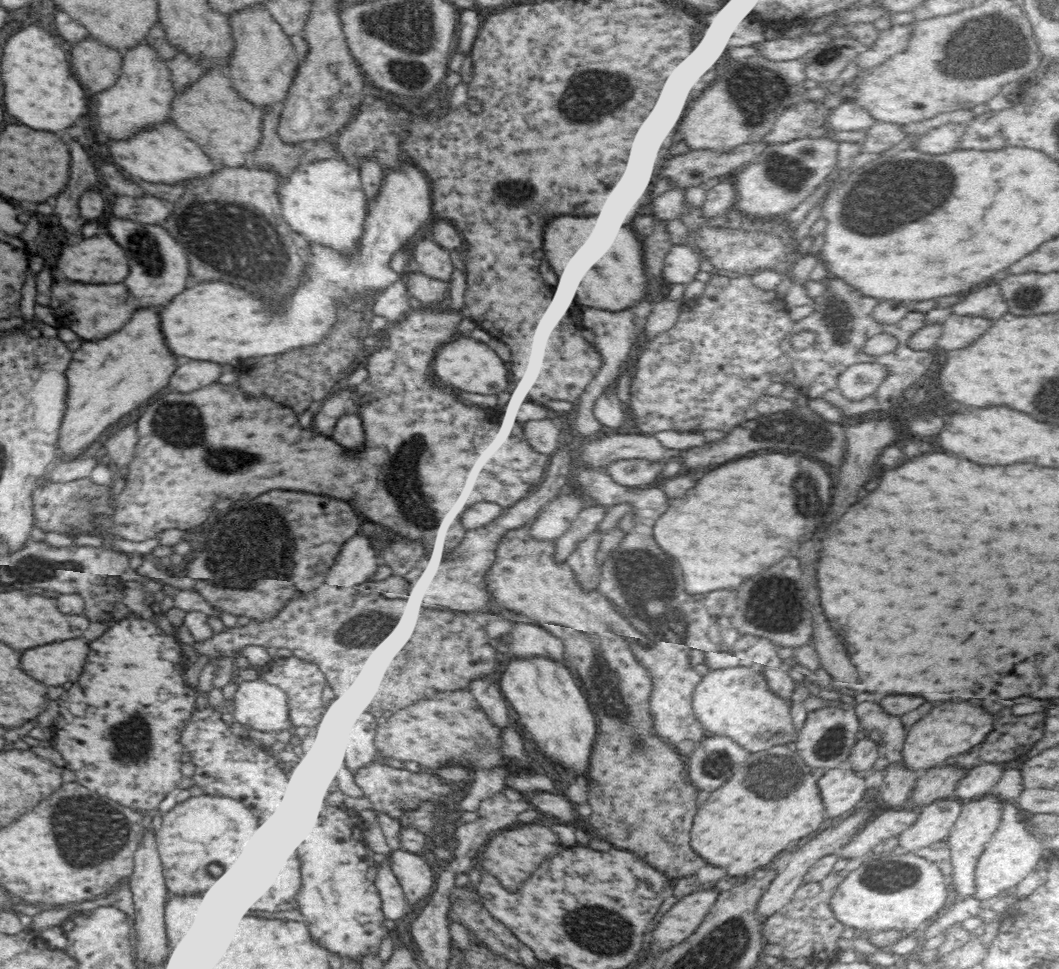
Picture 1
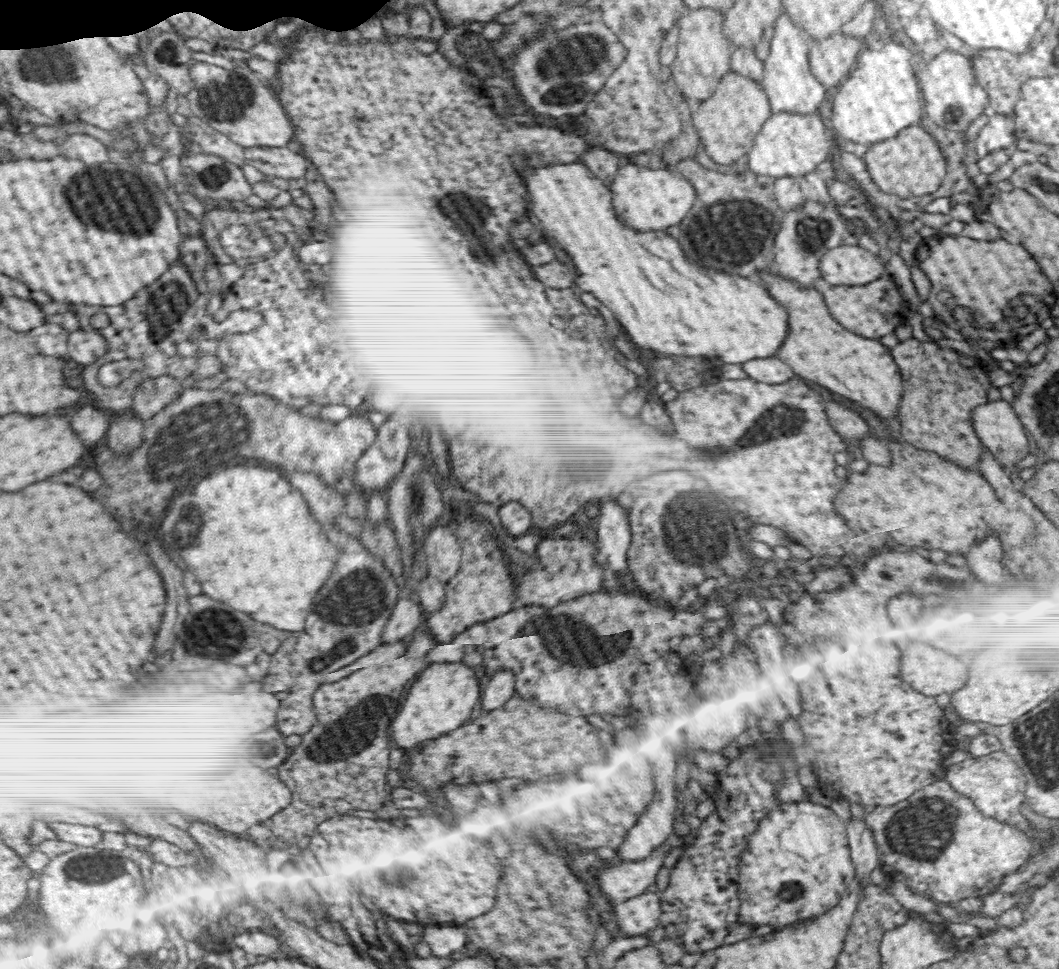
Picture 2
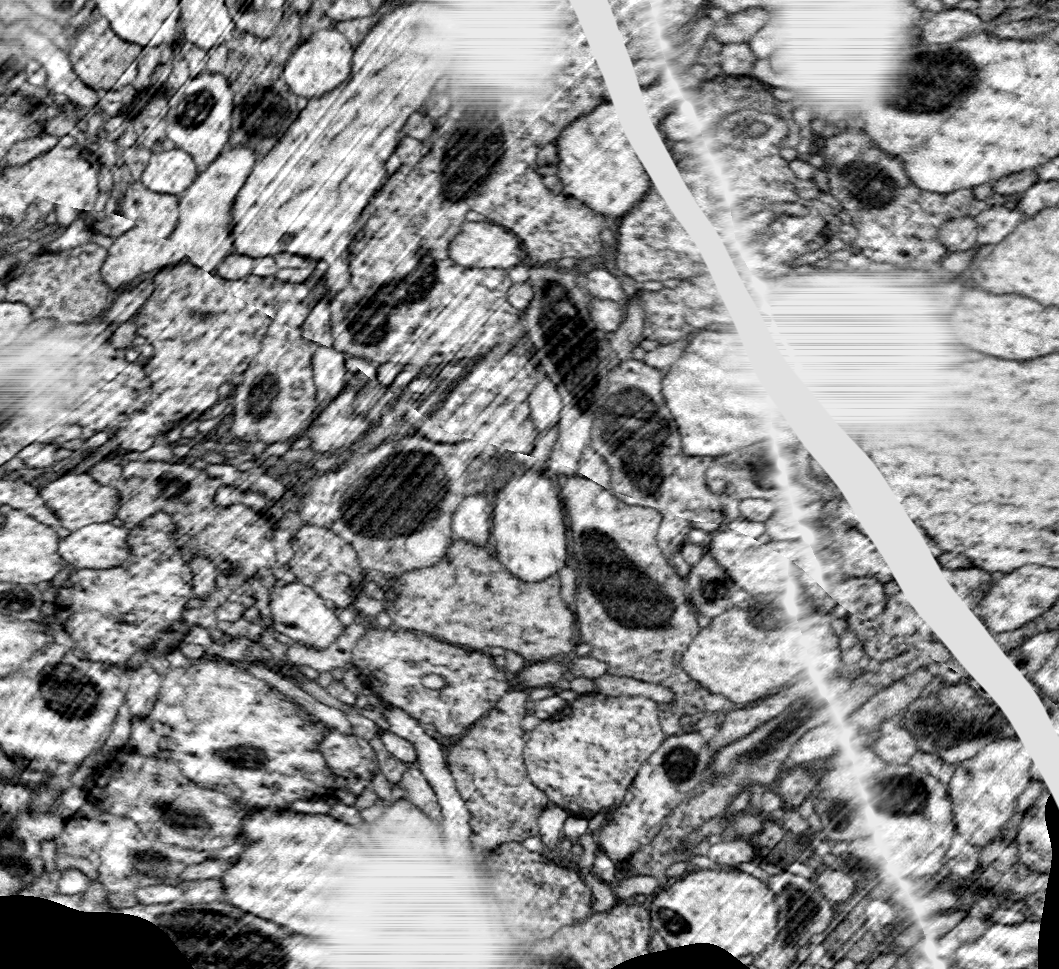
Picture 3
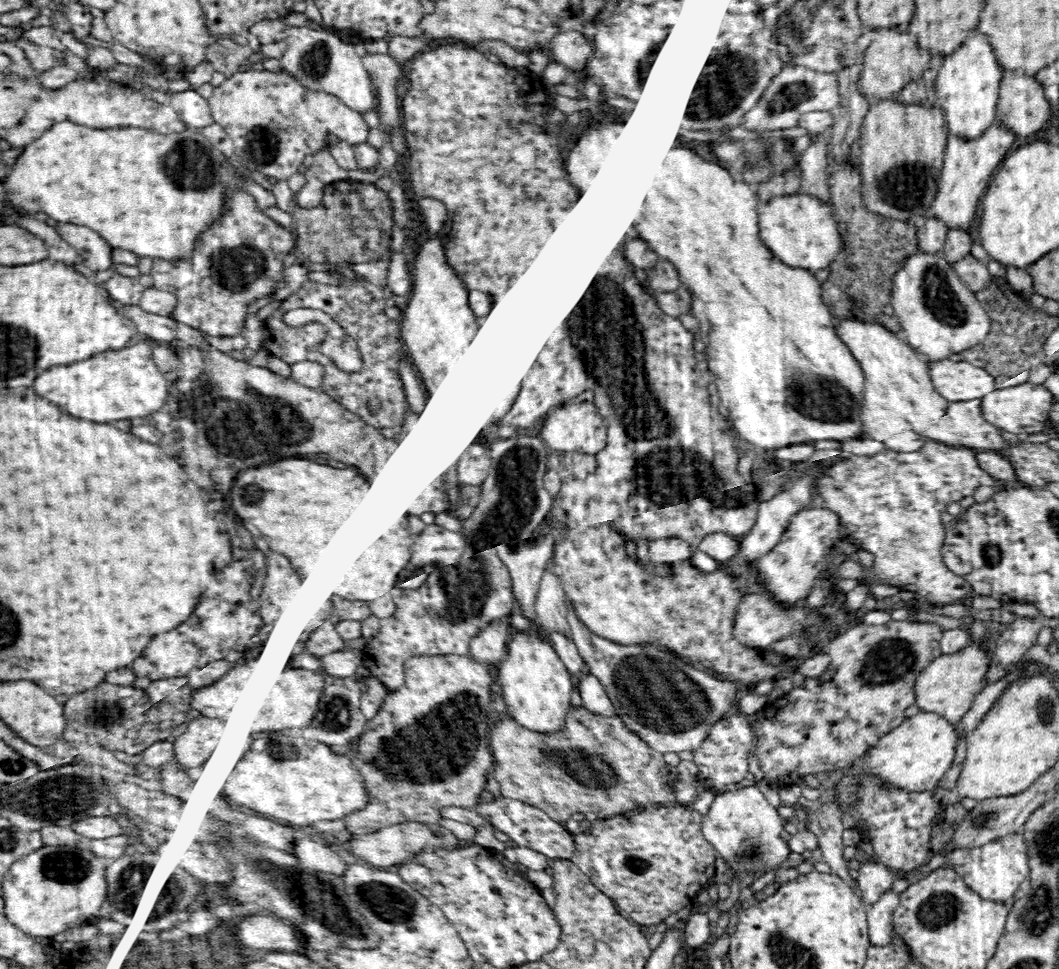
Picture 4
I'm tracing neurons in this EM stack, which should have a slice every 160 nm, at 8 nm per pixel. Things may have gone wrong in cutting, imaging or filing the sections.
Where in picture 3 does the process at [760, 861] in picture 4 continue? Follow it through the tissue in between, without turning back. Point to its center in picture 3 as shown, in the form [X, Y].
[300, 614]

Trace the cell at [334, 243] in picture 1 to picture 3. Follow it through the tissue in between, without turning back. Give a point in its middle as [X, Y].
[312, 71]

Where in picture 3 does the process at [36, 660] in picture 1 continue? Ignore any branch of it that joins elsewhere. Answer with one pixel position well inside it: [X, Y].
[96, 546]

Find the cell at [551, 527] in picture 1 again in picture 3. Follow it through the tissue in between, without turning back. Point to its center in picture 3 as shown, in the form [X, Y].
[545, 406]

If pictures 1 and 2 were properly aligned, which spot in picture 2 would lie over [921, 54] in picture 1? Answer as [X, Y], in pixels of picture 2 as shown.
[108, 67]

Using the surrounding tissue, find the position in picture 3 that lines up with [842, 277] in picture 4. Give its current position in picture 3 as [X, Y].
[278, 90]

